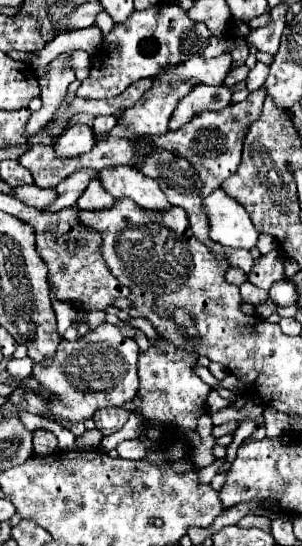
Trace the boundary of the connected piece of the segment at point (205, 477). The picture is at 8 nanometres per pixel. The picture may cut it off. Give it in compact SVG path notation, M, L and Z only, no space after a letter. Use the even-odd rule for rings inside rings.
M226 458L217 459L213 465L202 468L199 471L198 484L210 484L214 476L218 473L219 468L225 463Z

